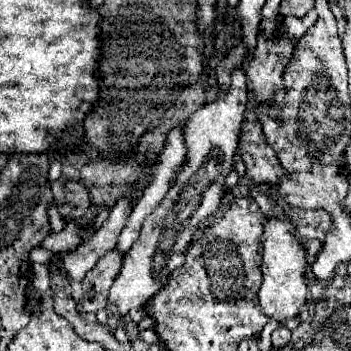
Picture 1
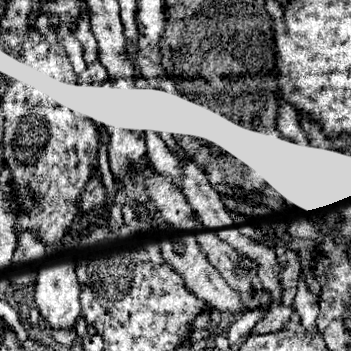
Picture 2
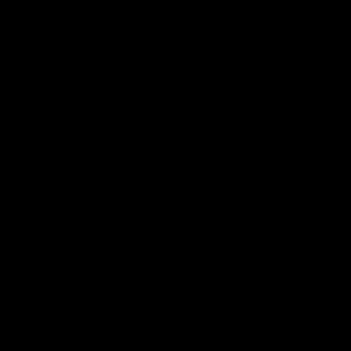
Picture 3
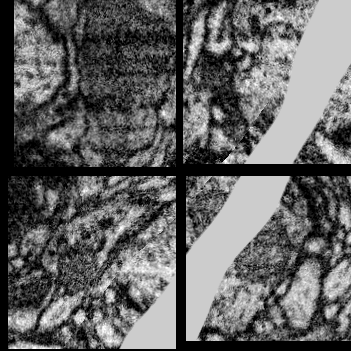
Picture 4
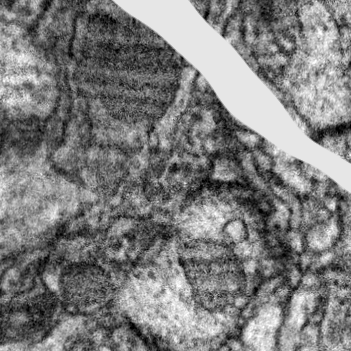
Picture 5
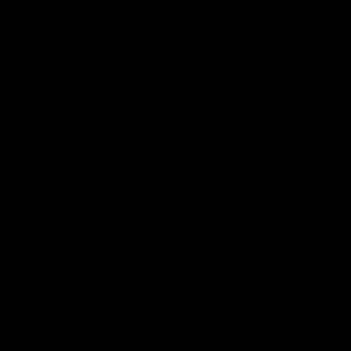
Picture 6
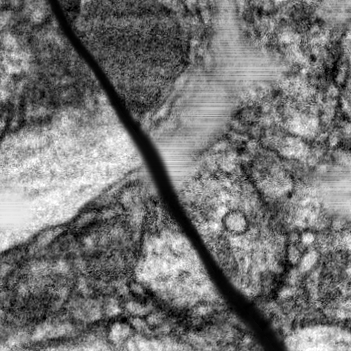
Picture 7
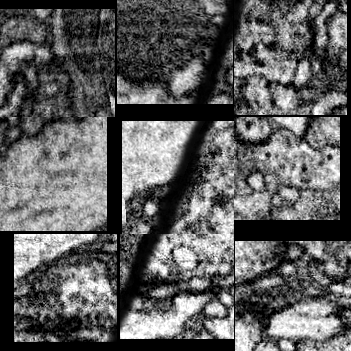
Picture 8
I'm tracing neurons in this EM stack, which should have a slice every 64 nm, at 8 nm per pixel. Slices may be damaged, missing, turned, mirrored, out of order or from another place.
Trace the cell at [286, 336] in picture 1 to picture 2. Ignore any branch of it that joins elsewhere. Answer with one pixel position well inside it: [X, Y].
[68, 338]

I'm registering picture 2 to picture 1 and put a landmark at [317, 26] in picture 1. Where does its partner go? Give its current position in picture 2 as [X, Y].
[39, 30]

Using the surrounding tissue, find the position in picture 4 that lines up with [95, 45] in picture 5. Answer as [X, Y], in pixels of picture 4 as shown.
[98, 25]

